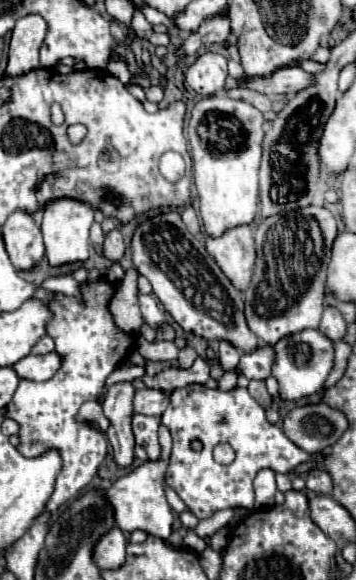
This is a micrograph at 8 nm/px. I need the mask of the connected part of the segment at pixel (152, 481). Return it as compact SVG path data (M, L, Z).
M159 426L159 442L161 442L161 460L159 462L145 462L139 468L135 468L133 472L129 472L127 476L121 476L107 492L105 498L111 504L113 512L115 512L115 526L121 528L123 532L133 532L133 530L143 530L151 536L163 538L167 540L171 534L171 526L175 520L175 514L171 510L171 506L165 500L165 492L163 492L163 482L161 476L167 470L167 460L171 454L171 434L167 430L167 426Z

